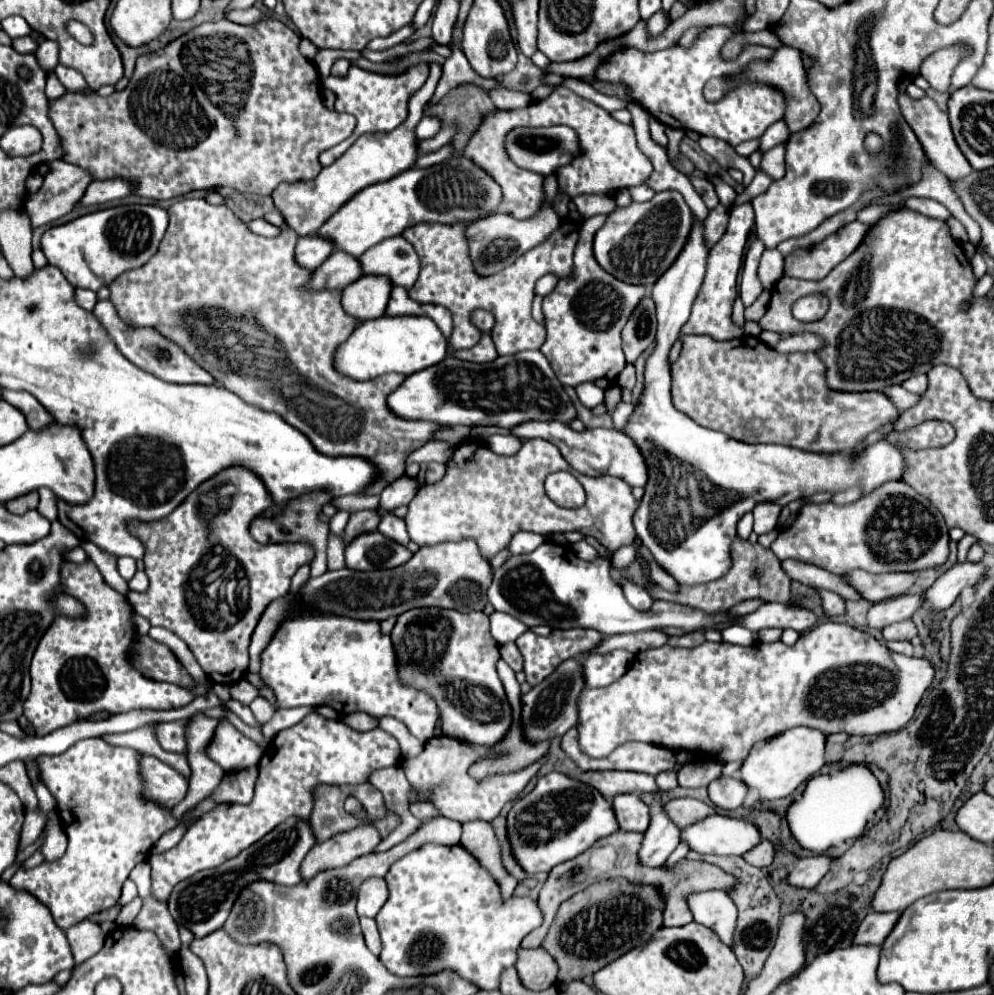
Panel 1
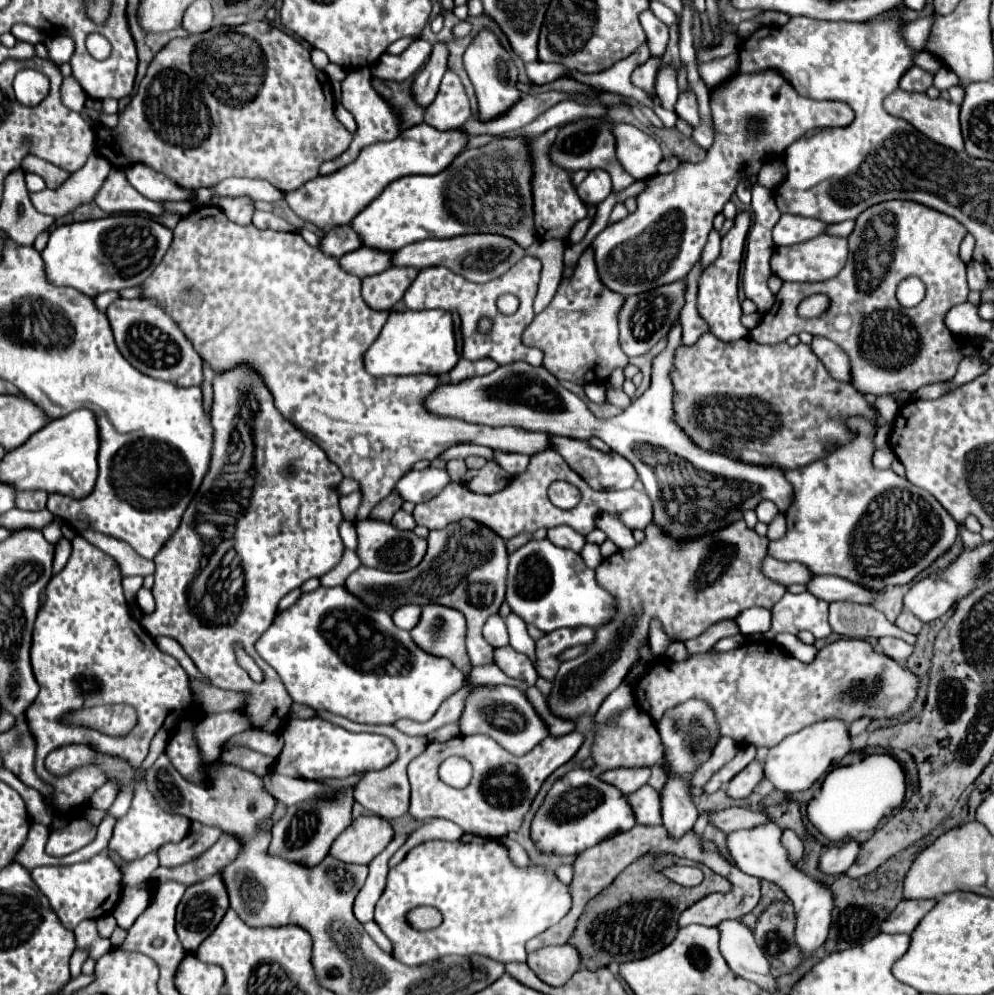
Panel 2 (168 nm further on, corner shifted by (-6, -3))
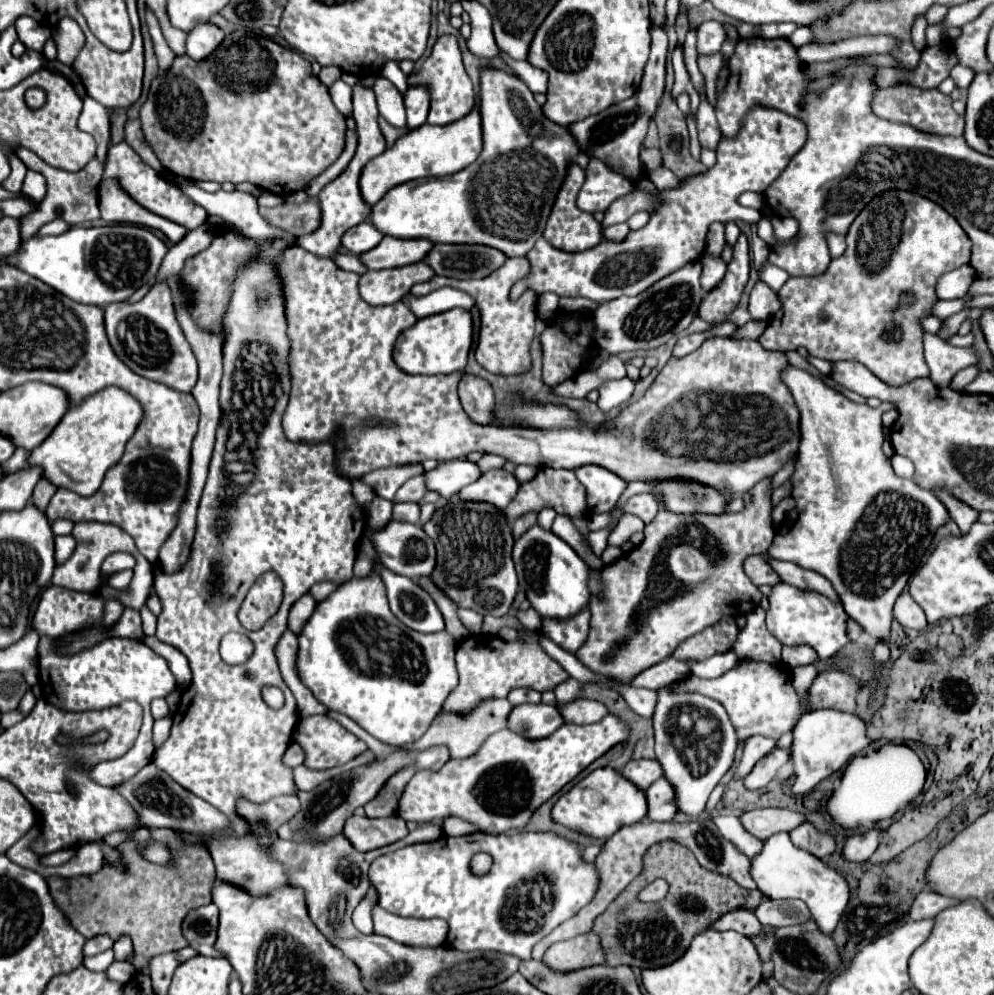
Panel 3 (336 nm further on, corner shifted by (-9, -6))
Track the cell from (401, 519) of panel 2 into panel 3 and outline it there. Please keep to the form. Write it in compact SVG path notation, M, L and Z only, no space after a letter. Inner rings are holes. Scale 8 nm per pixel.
M414 502L394 504L394 510L392 510L392 518L394 518L394 520L418 524L418 516L420 516L420 506L418 506L418 504L414 504Z

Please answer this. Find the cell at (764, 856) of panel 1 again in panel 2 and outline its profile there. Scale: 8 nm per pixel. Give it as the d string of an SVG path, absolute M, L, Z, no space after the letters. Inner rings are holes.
M785 829L781 843L785 845L785 849L789 851L789 857L791 857L793 861L799 861L799 859L803 857L803 849L805 849L805 847L803 847L803 841L799 839L799 835L797 835L795 831Z

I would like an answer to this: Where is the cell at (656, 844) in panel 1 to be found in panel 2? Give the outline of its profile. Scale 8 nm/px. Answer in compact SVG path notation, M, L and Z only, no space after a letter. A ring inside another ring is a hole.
M689 699L665 711L661 721L657 723L657 729L661 735L663 749L665 749L665 769L667 769L667 783L661 791L663 825L673 837L677 837L693 829L699 817L699 811L691 795L691 777L699 765L709 761L715 745L721 739L721 733L719 733L719 723L715 719L713 707L701 699Z

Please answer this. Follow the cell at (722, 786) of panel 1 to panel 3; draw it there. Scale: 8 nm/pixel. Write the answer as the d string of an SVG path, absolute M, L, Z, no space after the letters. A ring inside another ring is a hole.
M774 748L764 758L758 760L758 764L752 768L752 772L744 778L744 786L748 790L760 790L760 788L764 788L774 778L776 770L782 764L786 764L788 760L790 760L790 748L786 748L786 750Z

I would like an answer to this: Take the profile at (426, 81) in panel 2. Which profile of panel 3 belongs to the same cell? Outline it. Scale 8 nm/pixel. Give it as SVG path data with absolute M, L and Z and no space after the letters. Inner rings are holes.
M410 86L404 94L406 104L406 116L408 116L408 128L418 128L426 122L428 110L430 110L430 94L428 86Z

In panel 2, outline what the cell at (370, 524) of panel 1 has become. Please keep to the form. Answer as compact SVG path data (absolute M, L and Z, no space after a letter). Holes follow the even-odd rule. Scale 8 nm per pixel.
M391 491L391 495L385 497L385 499L371 511L371 517L373 517L373 519L377 517L377 519L383 519L383 521L391 521L393 513L395 513L397 509L401 509L401 505L403 505L401 495L399 495L397 491Z

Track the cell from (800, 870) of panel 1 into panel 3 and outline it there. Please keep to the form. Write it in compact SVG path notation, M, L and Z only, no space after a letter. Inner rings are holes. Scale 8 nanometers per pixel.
M868 830L864 834L854 834L846 840L842 848L842 856L848 862L866 862L874 850L878 848L880 840L880 830Z

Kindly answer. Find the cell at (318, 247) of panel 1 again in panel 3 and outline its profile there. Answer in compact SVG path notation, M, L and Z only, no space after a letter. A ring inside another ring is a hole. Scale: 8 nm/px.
M360 222L358 226L350 228L342 236L342 246L346 250L350 250L352 254L362 254L362 252L368 252L370 248L378 246L378 242L382 238L384 238L384 234L380 234L376 228L372 228L370 222Z

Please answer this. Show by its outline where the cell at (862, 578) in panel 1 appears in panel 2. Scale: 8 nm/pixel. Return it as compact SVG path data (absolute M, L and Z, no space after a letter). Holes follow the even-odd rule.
M811 575L807 581L807 591L815 595L817 599L823 599L827 603L835 601L851 601L851 603L873 603L879 593L865 591L865 587L857 587L855 583L849 583L841 577L833 575Z

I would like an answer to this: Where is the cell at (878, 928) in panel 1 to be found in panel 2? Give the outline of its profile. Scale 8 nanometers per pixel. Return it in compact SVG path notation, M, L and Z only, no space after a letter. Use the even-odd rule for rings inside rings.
M903 899L895 907L895 911L889 915L889 919L881 925L881 931L913 933L915 927L919 925L919 921L925 917L925 913L929 913L933 909L935 903L937 903L935 899Z

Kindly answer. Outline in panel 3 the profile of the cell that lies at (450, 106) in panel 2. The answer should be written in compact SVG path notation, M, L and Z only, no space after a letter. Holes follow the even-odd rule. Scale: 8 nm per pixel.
M440 36L438 42L434 44L434 50L430 54L430 58L424 62L422 70L414 76L408 78L408 84L414 86L418 84L418 76L420 82L426 84L432 92L432 102L430 102L430 114L428 114L428 124L452 124L464 116L468 116L474 106L476 106L476 96L474 96L474 88L472 82L468 78L468 74L464 72L462 66L462 58L460 58L460 46L458 46L458 38L456 36Z

